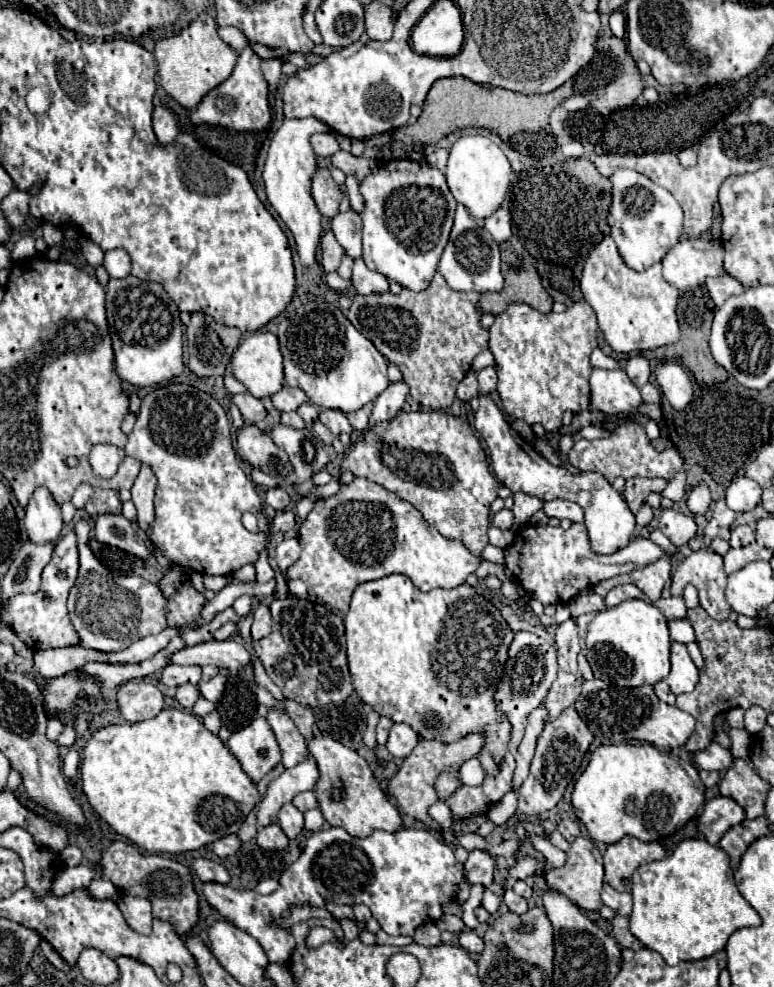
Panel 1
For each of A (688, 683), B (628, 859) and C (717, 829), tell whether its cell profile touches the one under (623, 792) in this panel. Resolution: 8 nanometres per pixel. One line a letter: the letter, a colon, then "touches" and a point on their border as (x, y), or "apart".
A: apart
B: touches (635, 838)
C: touches (700, 810)

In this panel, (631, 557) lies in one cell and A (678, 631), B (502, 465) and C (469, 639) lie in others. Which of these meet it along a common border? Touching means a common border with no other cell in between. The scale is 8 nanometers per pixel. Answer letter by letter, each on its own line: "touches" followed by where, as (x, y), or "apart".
A: apart
B: touches (600, 552)
C: apart

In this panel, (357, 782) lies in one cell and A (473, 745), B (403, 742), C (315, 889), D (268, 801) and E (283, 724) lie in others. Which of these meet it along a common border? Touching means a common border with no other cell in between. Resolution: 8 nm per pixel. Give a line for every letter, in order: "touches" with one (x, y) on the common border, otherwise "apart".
A: touches (393, 799)
B: apart
C: touches (368, 834)
D: touches (317, 768)
E: touches (307, 748)

